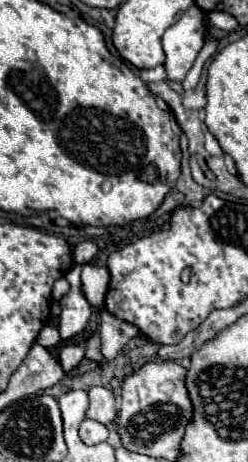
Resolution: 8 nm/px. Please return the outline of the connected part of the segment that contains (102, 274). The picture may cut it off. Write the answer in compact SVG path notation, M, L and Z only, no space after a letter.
M85 264L81 270L81 290L89 304L103 306L103 294L107 294L109 274L107 268Z

